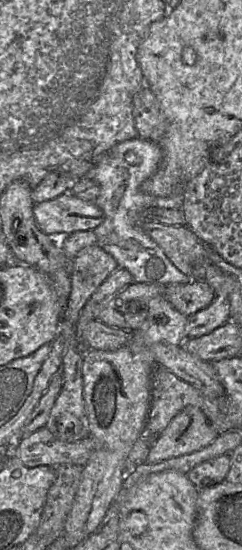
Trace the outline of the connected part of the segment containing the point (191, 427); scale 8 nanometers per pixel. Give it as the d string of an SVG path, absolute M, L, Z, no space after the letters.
M187 406L171 420L160 435L155 438L149 438L152 446L146 462L155 464L160 461L191 454L208 446L218 436L218 432L211 426L200 408Z

